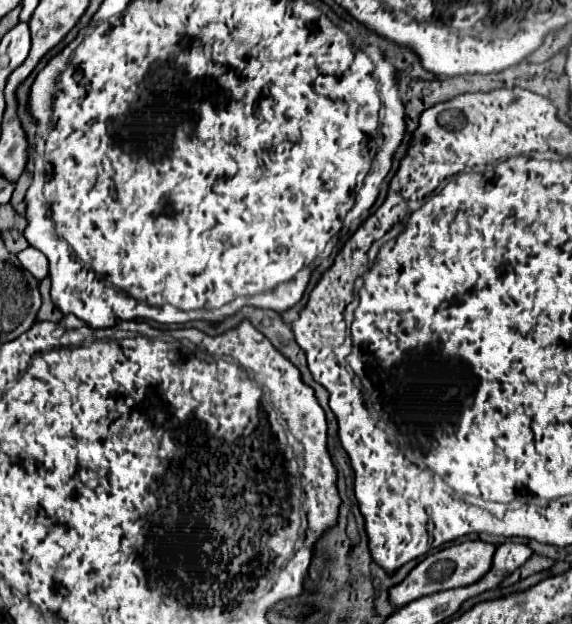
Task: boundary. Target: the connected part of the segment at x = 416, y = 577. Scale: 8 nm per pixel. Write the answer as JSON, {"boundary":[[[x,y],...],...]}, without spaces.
{"boundary":[[[466,540],[462,544],[454,544],[454,546],[448,546],[440,552],[434,552],[434,554],[426,556],[408,574],[408,578],[404,578],[404,582],[400,582],[400,586],[392,586],[392,590],[388,592],[388,594],[392,594],[392,606],[402,608],[408,602],[416,600],[416,598],[422,598],[426,594],[468,586],[468,584],[480,580],[490,570],[494,552],[496,552],[494,544],[488,544],[488,542],[482,542],[482,540]]]}

